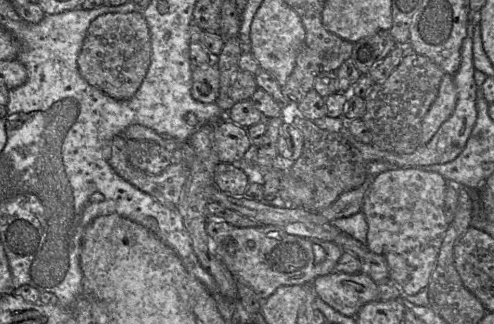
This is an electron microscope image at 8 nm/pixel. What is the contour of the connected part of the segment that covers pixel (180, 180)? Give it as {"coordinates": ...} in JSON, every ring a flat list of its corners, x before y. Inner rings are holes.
{"coordinates":[[122,135,112,139,108,163,124,180,152,196,162,205,175,209,189,176,185,163,170,164,158,175,146,174,135,168,128,159,127,139]]}

